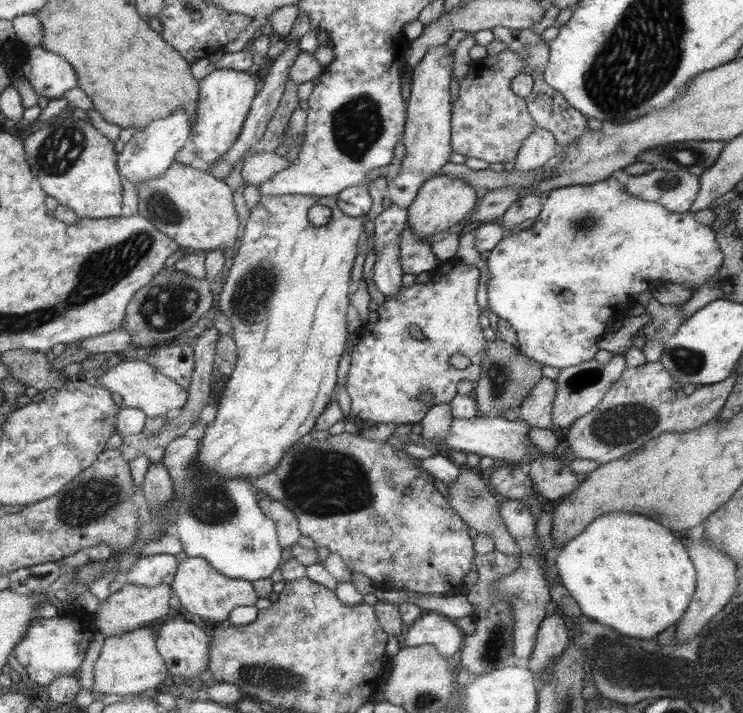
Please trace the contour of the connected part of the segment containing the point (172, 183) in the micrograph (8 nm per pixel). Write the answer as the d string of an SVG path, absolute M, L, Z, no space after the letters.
M175 161L169 167L169 170L165 173L164 176L158 176L157 178L140 181L136 188L138 189L139 213L152 221L159 230L161 230L163 233L166 233L166 236L173 237L173 239L177 241L179 248L183 251L202 252L205 254L212 250L226 250L226 246L235 245L234 242L236 242L236 238L238 238L238 228L240 228L240 216L238 216L236 210L236 202L233 200L234 192L229 188L225 180L212 176L208 171L197 170L196 168L192 168L192 166L186 166L180 162Z

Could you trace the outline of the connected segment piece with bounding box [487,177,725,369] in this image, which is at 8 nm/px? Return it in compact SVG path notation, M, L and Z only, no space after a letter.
M614 177L606 178L602 182L594 184L566 186L551 191L545 197L545 207L542 207L541 214L534 220L533 224L523 229L518 234L505 234L504 238L490 251L487 260L488 269L490 270L489 280L487 282L487 295L489 308L495 312L501 319L507 322L510 331L513 331L518 338L519 351L538 360L543 366L554 366L554 368L568 368L588 362L594 359L598 352L598 342L604 338L609 321L617 317L624 317L625 314L638 303L638 294L652 290L652 284L658 280L658 286L665 282L684 284L690 287L702 287L710 277L717 275L718 270L724 264L725 253L722 252L721 246L717 242L717 233L708 226L696 221L694 213L688 211L669 212L669 209L649 201L639 200L631 196L626 191L626 183Z

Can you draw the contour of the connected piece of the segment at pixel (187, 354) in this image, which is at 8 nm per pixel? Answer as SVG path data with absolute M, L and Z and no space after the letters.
M180 344L180 346L165 346L162 345L155 349L155 352L152 352L152 356L148 356L146 358L146 362L148 364L152 364L154 368L158 370L158 372L164 374L164 376L168 376L172 378L172 380L177 381L178 384L182 386L182 388L189 390L188 386L190 386L190 382L192 382L192 372L194 372L194 364L196 364L196 357L194 357L194 349L192 350L192 346L188 346L188 344Z

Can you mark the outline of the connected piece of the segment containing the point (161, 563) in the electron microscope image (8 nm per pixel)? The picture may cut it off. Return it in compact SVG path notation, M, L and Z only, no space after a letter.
M155 554L140 557L127 572L130 584L136 586L156 586L171 584L178 568L179 560L173 554Z

